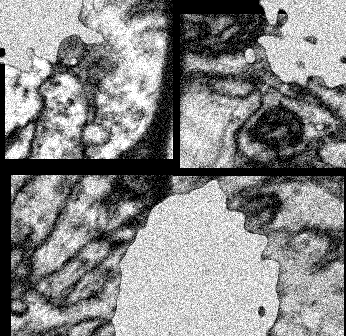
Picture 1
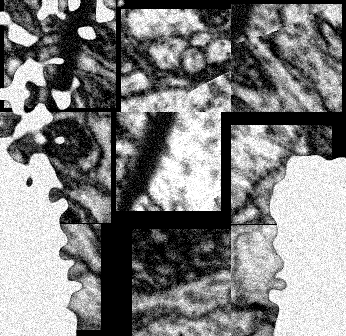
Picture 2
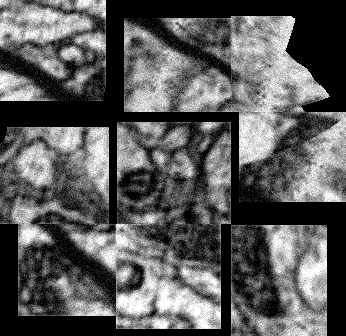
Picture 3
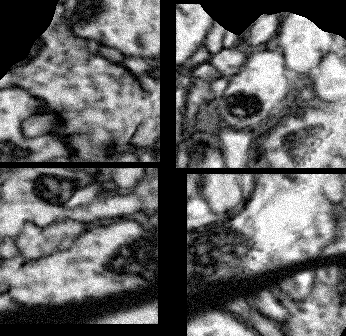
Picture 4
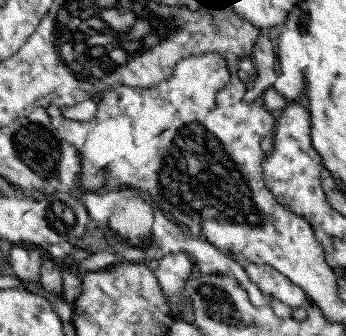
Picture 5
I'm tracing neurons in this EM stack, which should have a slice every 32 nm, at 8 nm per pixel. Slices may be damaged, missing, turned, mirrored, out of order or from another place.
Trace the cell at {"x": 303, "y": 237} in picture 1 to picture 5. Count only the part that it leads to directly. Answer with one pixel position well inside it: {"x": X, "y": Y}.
{"x": 26, "y": 260}

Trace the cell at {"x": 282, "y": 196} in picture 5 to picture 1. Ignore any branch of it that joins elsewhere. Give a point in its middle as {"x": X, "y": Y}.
{"x": 34, "y": 212}

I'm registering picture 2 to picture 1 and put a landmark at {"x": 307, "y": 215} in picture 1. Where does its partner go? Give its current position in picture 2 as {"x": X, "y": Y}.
{"x": 171, "y": 19}

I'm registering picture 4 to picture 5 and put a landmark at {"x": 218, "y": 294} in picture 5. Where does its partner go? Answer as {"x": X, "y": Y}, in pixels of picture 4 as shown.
{"x": 55, "y": 198}

